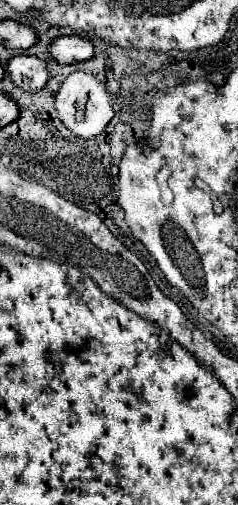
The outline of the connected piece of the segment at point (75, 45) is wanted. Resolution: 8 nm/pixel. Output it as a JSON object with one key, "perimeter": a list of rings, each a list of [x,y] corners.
{"perimeter":[[[60,36],[48,46],[48,52],[58,64],[64,66],[64,64],[74,64],[92,58],[94,46],[90,40],[80,36]]]}

